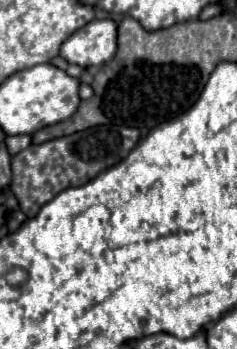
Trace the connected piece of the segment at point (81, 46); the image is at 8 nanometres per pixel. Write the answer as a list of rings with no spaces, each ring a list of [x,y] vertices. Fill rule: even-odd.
[[[94,19],[64,41],[60,55],[80,67],[108,63],[116,55],[116,35],[116,21]]]

